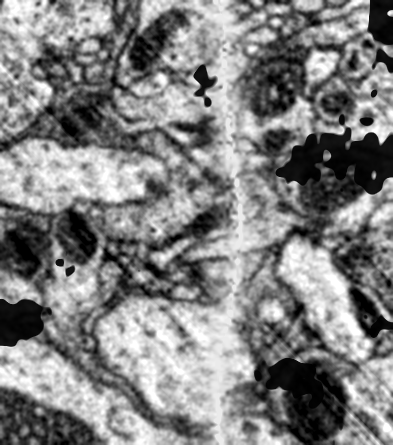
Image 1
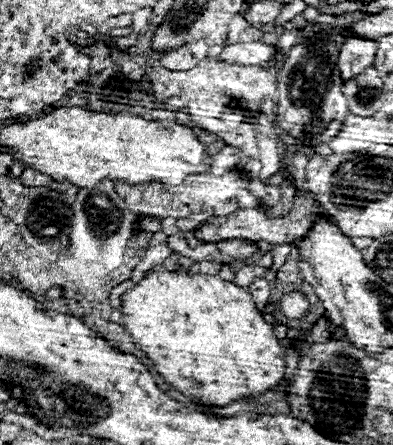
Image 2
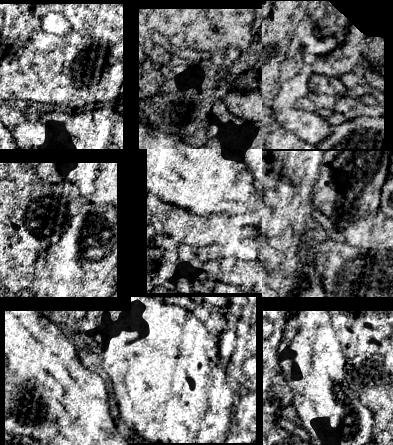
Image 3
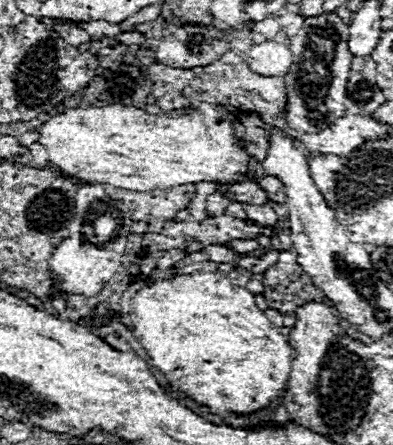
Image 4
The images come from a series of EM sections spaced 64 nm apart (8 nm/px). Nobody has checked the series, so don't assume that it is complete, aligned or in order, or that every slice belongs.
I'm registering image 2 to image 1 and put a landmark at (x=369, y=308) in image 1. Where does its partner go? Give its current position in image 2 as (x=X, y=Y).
(x=392, y=308)

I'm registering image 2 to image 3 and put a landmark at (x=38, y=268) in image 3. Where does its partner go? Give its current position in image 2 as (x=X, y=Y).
(x=58, y=266)

